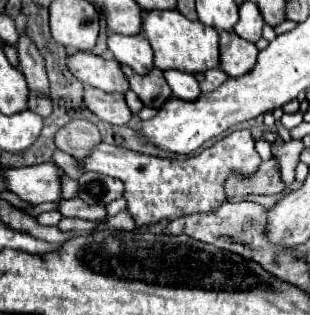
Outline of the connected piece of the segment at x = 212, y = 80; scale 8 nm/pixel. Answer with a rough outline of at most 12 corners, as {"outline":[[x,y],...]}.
{"outline":[[219,67],[205,73],[201,83],[203,93],[219,89],[229,75]]}

